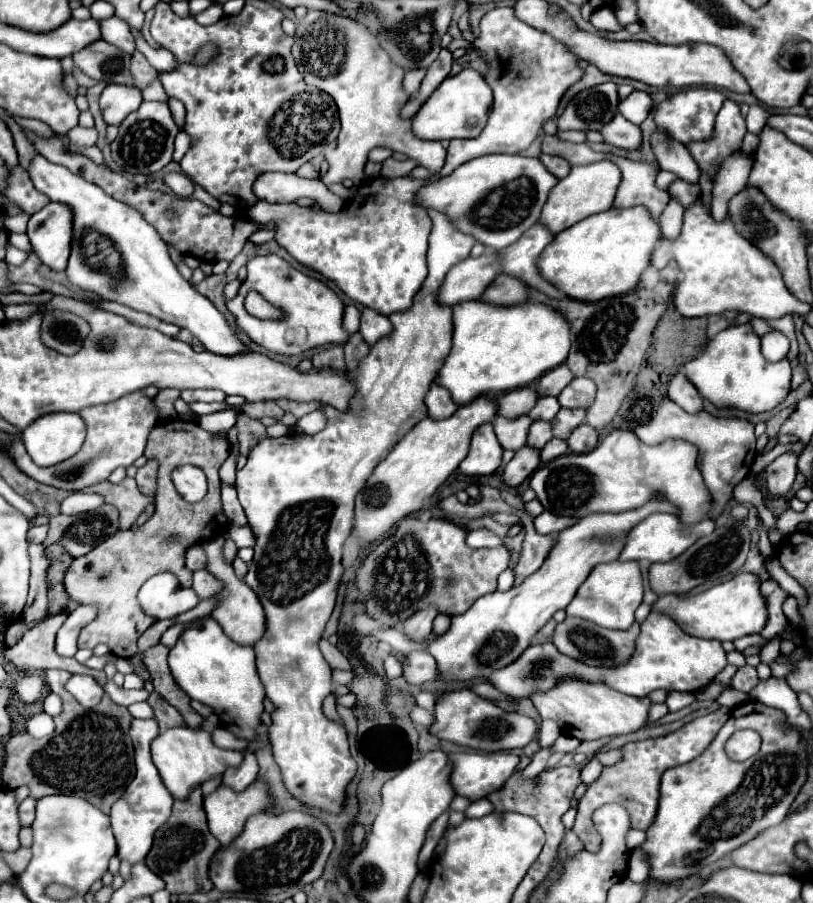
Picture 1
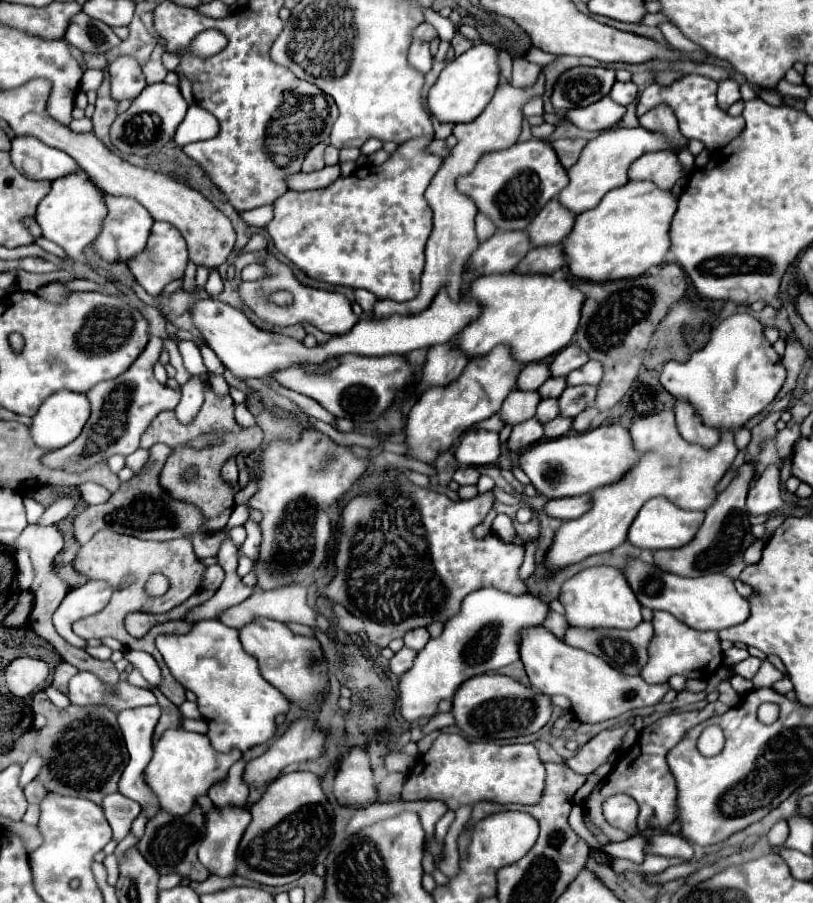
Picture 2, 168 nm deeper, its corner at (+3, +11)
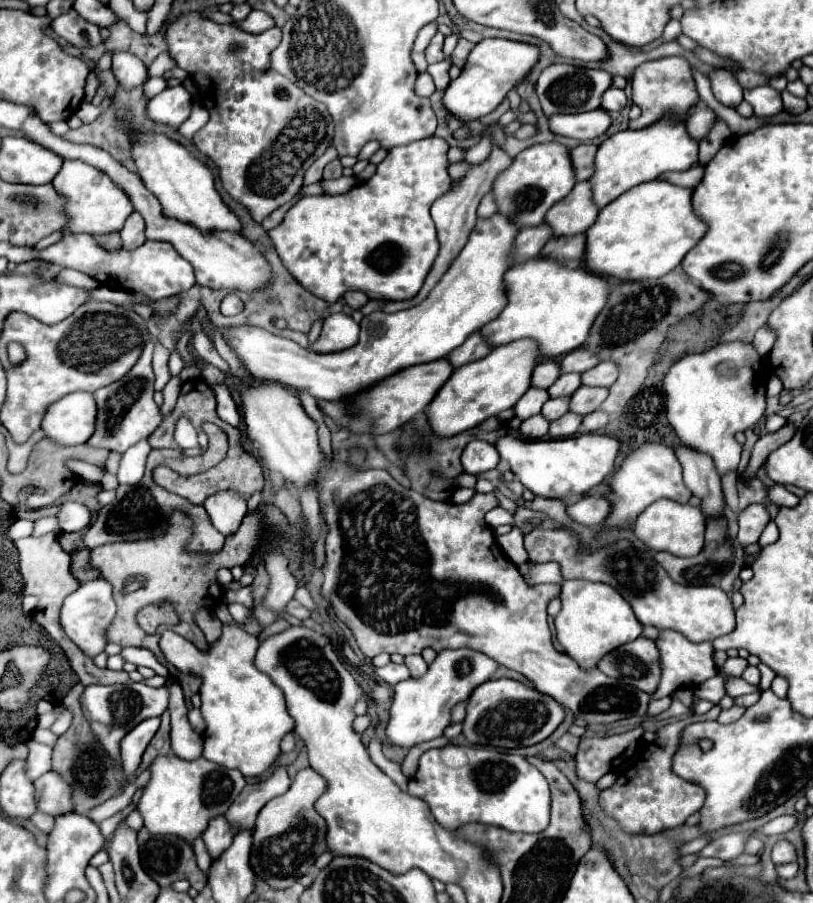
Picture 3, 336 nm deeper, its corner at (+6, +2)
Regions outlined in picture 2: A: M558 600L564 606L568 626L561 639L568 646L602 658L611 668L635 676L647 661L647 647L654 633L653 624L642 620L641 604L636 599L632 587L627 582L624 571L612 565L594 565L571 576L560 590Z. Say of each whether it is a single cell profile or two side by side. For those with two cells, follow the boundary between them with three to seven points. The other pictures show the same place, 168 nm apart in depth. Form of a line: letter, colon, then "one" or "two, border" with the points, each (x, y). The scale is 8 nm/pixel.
A: two, border (642, 620), (631, 628), (568, 625)

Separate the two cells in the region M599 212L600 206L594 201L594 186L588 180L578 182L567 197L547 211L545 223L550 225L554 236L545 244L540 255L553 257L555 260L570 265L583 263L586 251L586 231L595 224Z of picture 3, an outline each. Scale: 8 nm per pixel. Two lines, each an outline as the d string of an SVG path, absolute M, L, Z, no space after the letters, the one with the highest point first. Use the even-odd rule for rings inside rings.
M580 181L572 191L553 205L546 213L545 223L549 224L554 236L573 236L586 233L600 212L600 206L594 201L594 186Z
M577 233L573 236L553 236L545 244L540 255L573 265L584 262L585 251L586 233Z

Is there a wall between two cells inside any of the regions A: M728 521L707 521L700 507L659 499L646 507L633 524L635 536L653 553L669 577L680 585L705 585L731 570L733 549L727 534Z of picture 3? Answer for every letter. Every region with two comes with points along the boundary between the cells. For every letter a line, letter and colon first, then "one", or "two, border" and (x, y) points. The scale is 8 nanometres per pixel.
A: two, border (707, 521), (703, 545), (696, 554), (682, 557), (664, 550), (653, 553)

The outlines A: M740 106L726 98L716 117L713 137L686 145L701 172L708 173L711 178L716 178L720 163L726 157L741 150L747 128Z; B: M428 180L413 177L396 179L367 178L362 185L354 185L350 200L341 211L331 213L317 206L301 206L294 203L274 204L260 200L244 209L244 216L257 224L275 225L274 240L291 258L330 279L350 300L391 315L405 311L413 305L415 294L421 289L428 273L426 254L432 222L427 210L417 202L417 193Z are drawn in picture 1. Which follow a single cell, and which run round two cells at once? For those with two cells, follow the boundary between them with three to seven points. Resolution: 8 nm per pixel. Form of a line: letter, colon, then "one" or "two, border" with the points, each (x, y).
A: one
B: one

